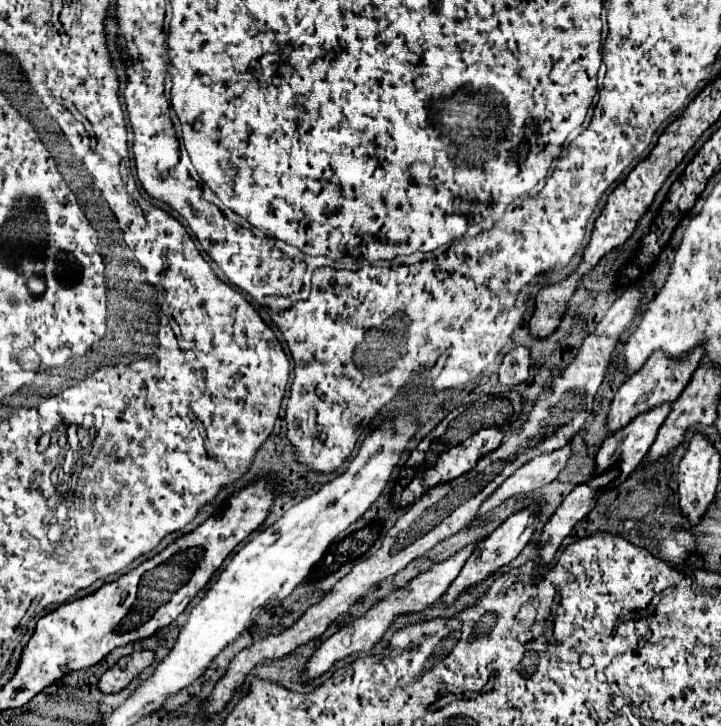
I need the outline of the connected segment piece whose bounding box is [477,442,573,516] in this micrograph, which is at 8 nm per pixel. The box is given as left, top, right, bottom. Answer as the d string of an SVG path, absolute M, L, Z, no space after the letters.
M569 442L565 448L557 448L557 452L547 452L545 456L537 456L537 458L529 460L529 464L523 464L513 476L509 476L489 496L489 500L485 500L485 504L481 504L477 516L489 512L491 508L495 508L497 504L501 504L503 500L507 500L511 496L527 494L527 492L533 492L533 490L549 484L565 468L571 454L573 454L573 450L571 450L571 442Z

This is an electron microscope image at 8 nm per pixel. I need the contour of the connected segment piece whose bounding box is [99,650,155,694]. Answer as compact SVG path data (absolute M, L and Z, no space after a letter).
M139 650L129 656L123 656L113 668L109 668L101 676L101 682L99 682L101 692L105 694L121 692L133 678L137 678L147 666L151 666L153 660L155 660L153 650Z

